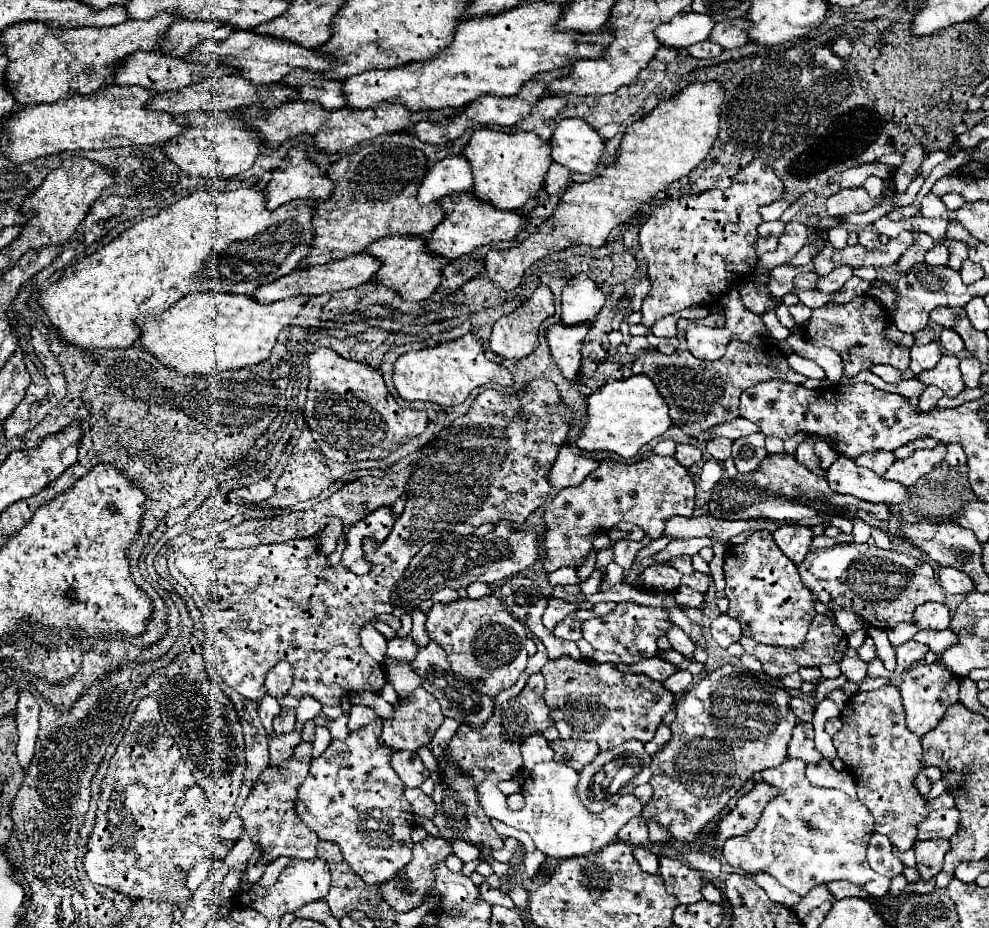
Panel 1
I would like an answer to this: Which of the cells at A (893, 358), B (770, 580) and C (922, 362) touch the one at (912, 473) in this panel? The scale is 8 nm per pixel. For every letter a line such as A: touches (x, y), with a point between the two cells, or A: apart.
A: apart
B: apart
C: apart

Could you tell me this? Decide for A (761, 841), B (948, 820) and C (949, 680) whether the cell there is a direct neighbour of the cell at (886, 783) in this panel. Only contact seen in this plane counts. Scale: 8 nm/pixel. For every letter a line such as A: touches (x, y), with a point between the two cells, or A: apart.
A: touches (870, 813)
B: touches (919, 823)
C: touches (905, 715)

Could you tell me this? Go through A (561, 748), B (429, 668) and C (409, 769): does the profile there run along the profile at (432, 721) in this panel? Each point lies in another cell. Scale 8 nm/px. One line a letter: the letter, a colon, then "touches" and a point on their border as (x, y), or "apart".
A: apart
B: touches (435, 699)
C: touches (406, 750)

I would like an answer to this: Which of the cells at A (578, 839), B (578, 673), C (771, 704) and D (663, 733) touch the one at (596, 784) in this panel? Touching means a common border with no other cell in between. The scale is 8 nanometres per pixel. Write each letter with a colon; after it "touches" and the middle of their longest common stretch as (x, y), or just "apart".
A: touches (587, 806)
B: touches (622, 743)
C: touches (651, 769)
D: touches (645, 750)

